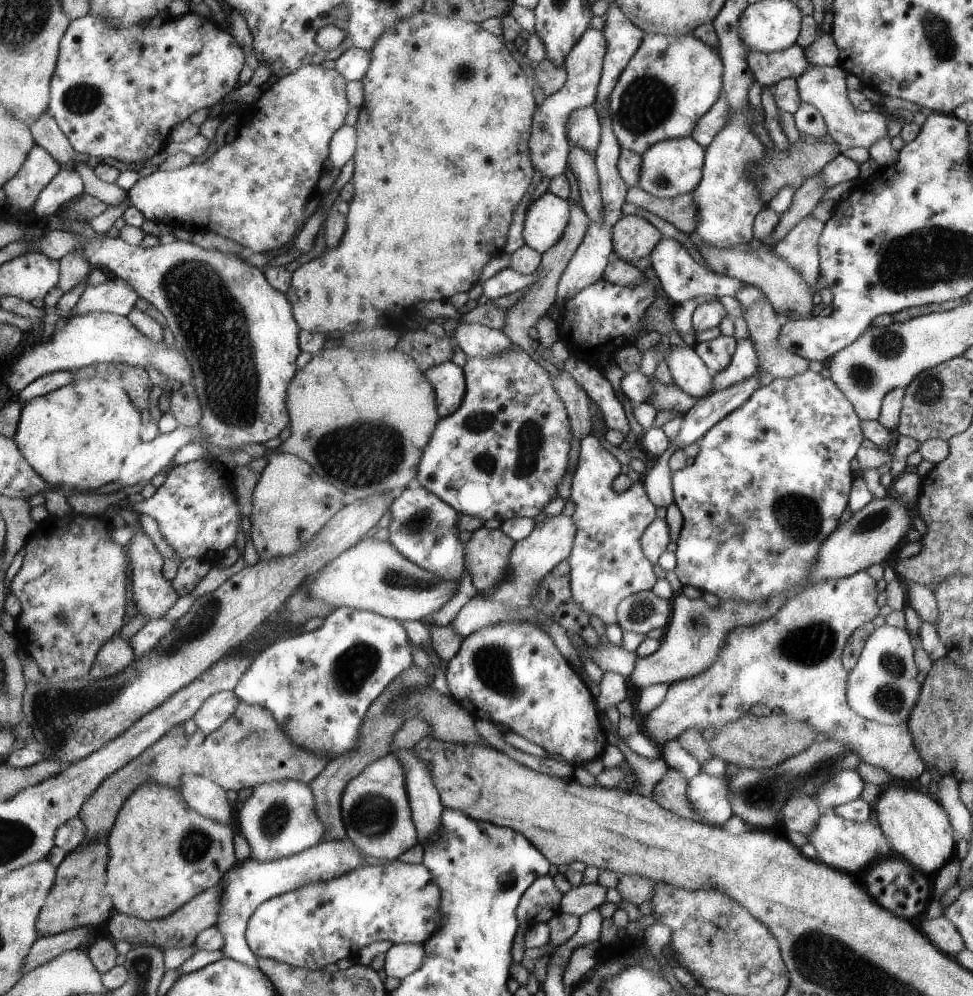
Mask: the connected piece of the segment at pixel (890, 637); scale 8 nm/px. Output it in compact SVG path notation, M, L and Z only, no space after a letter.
M886 624L874 628L865 641L855 666L848 671L848 705L860 717L882 725L903 723L920 696L921 684L916 680L919 676L913 661L909 632Z

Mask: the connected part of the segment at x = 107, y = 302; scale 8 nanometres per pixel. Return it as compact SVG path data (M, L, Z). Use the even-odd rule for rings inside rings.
M121 277L107 278L104 283L87 286L83 296L72 310L72 316L84 315L99 311L117 313L126 316L127 311L135 304L138 296Z

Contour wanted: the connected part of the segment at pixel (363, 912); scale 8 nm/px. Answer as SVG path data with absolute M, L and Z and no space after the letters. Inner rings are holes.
M395 860L383 866L361 865L336 879L305 883L259 903L247 919L244 939L248 949L260 959L316 971L340 958L354 959L357 952L371 942L389 940L423 944L438 927L442 915L439 902L440 887L423 863L408 864Z

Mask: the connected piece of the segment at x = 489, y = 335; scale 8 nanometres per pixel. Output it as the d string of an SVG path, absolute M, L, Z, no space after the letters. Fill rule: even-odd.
M459 320L453 334L455 346L469 358L487 358L499 351L517 347L502 331L496 331L477 323L471 324Z

